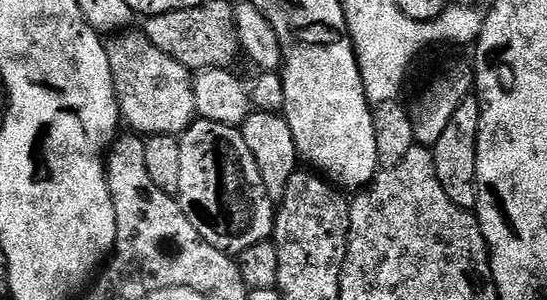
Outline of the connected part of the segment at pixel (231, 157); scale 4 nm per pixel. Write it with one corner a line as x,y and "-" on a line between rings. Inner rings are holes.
198,118
181,133
180,190
176,199
196,234
221,252
237,254
248,250
248,246
256,246
256,242
273,237
276,202
268,194
264,178
260,178
260,166
256,166
254,152
248,150
248,142
244,142
241,131
233,124

